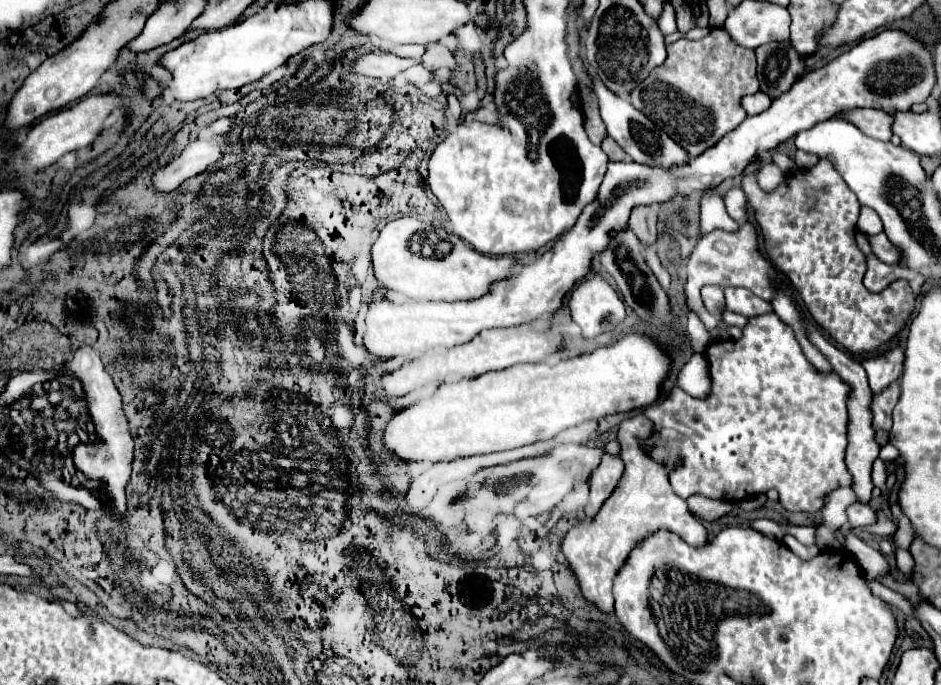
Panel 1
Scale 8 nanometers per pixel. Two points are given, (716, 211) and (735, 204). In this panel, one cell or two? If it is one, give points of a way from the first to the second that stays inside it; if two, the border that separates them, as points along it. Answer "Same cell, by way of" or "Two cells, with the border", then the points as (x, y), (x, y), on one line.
Two cells, with the border (723, 197), (724, 204), (726, 205), (726, 210), (728, 211), (730, 218), (733, 218), (736, 222), (739, 222), (741, 225)

